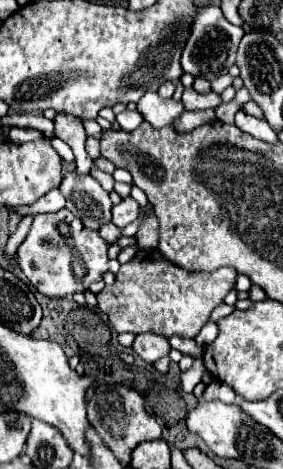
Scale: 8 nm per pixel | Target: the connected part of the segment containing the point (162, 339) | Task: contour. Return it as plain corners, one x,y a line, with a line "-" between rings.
138,334
132,348
134,348
134,352
146,364
154,364
162,356
168,356
170,350
172,350
168,338
166,336
160,336
160,334

